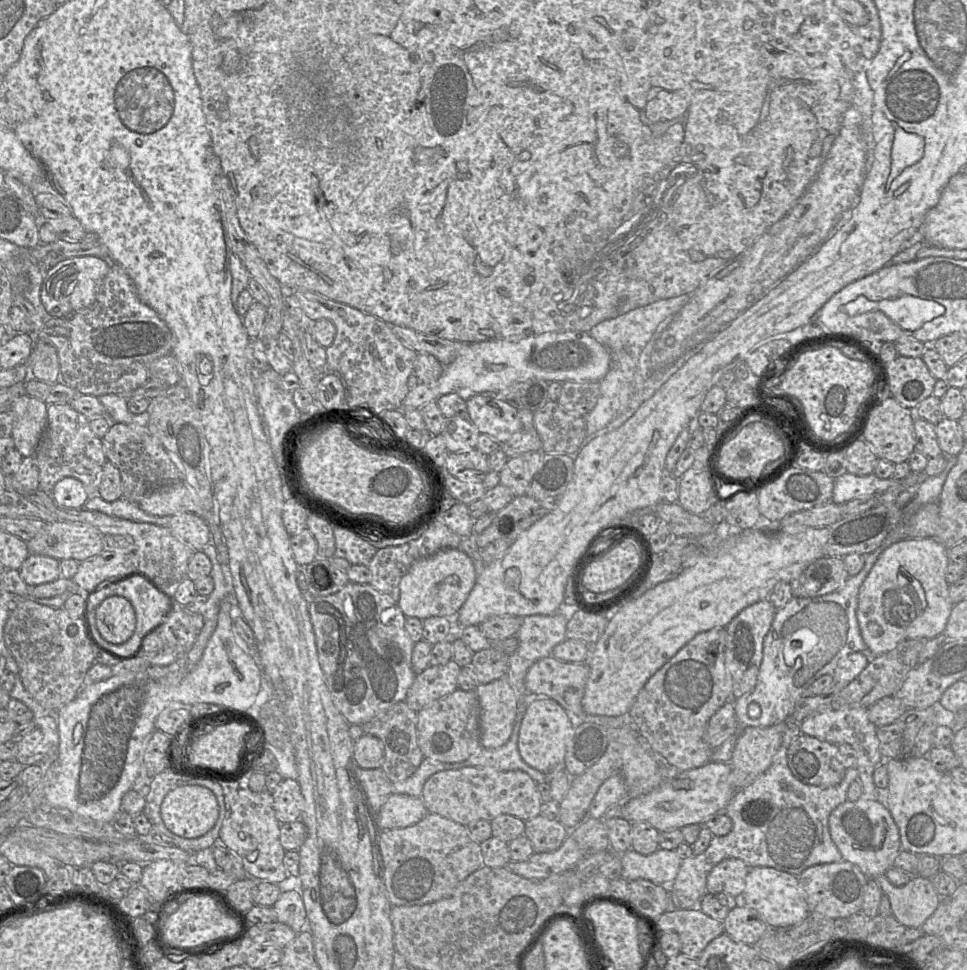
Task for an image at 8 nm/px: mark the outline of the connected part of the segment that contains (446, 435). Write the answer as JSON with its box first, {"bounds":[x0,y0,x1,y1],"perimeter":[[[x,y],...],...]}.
{"bounds":[439,417,480,453],"perimeter":[[[462,417],[447,418],[443,431],[439,434],[445,441],[450,453],[475,449],[480,436],[477,427]]]}

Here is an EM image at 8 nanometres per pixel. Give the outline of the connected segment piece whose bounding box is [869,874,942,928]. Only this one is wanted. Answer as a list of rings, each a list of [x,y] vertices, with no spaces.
[[[885,874],[869,879],[876,880],[890,900],[892,914],[907,928],[921,928],[942,900],[931,880],[919,875],[904,886],[895,886]]]

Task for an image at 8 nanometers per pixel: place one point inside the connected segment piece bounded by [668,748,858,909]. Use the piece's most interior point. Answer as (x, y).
(779, 822)

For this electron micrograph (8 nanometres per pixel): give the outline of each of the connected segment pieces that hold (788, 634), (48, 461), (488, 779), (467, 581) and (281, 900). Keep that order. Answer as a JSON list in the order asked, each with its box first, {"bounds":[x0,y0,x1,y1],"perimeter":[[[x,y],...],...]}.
[{"bounds":[710,550,881,763],"perimeter":[[[881,550],[865,555],[863,569],[854,576],[849,576],[836,591],[816,597],[793,597],[785,606],[777,609],[771,627],[763,641],[763,659],[758,682],[754,690],[740,697],[733,698],[737,716],[737,731],[714,749],[710,761],[730,763],[733,750],[742,731],[749,727],[769,727],[785,721],[793,712],[796,704],[805,697],[805,691],[820,677],[833,674],[838,663],[850,654],[866,652],[858,620],[857,607],[859,590],[869,571],[877,560]]]},{"bounds":[33,404,107,496],"perimeter":[[[50,404],[47,409],[47,425],[33,455],[39,469],[39,488],[51,494],[54,486],[64,478],[79,480],[89,496],[97,495],[101,473],[107,459],[102,441],[89,427],[90,419],[69,405]]]},{"bounds":[419,767,544,826],"perimeter":[[[464,767],[437,772],[425,782],[419,797],[428,813],[466,826],[477,820],[491,821],[504,814],[527,821],[541,815],[544,802],[537,783],[527,773],[491,767]]]},{"bounds":[397,548,478,617],"perimeter":[[[458,548],[443,549],[419,559],[408,569],[399,585],[397,603],[406,617],[455,617],[473,589],[478,567],[473,558]]]},{"bounds":[273,891,307,933],"perimeter":[[[283,891],[273,905],[277,914],[277,922],[283,923],[296,933],[307,927],[306,910],[300,891]]]}]

